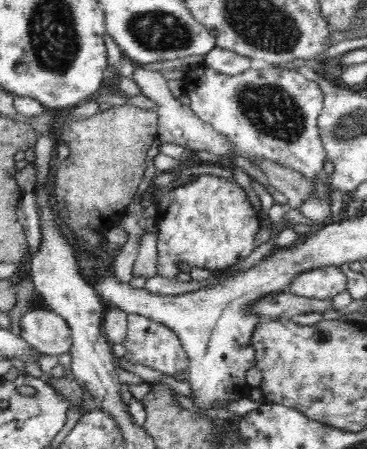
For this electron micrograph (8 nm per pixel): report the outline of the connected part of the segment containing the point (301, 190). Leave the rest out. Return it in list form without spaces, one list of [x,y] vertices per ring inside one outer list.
[[[259,160],[253,163],[265,173],[269,184],[288,198],[287,208],[298,209],[314,190],[314,181],[306,181],[296,170],[274,161]]]

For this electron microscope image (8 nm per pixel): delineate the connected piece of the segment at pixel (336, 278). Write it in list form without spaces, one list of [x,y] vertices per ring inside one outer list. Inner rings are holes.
[[[327,266],[298,274],[289,290],[301,297],[326,300],[347,290],[346,279],[340,267]]]

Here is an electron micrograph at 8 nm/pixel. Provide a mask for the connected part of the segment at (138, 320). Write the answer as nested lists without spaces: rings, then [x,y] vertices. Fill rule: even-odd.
[[[128,313],[127,336],[123,346],[127,354],[124,356],[131,364],[144,366],[168,376],[176,376],[178,372],[189,370],[189,359],[181,346],[179,337],[168,329],[164,323],[152,321],[143,314]]]

